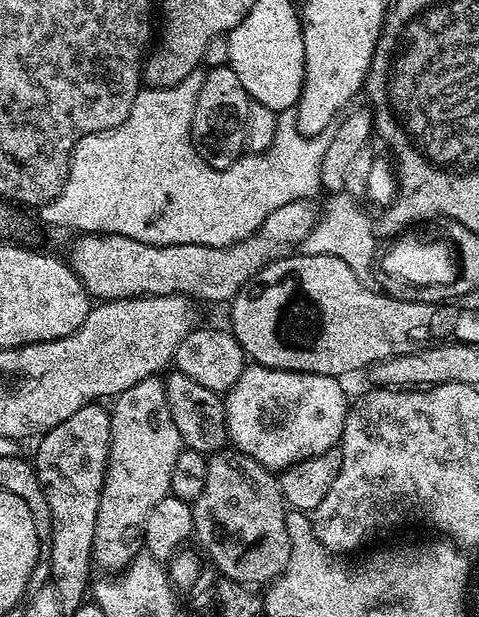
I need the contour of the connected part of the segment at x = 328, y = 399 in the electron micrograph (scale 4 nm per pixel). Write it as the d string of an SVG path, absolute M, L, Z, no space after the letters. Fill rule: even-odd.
M257 364L247 365L240 380L236 380L234 387L224 395L226 430L233 449L241 450L271 472L287 470L292 464L335 449L342 440L348 409L348 398L346 402L346 390L342 384L332 376L277 370Z

